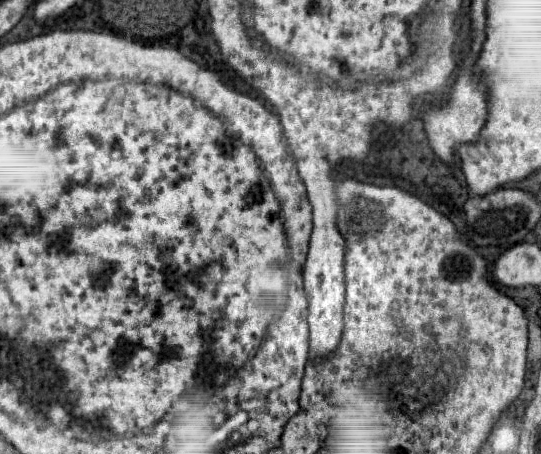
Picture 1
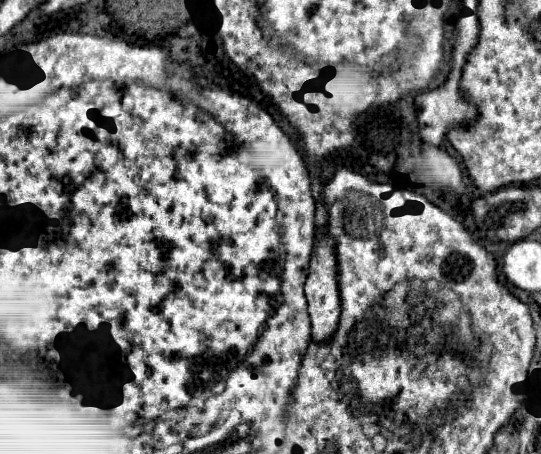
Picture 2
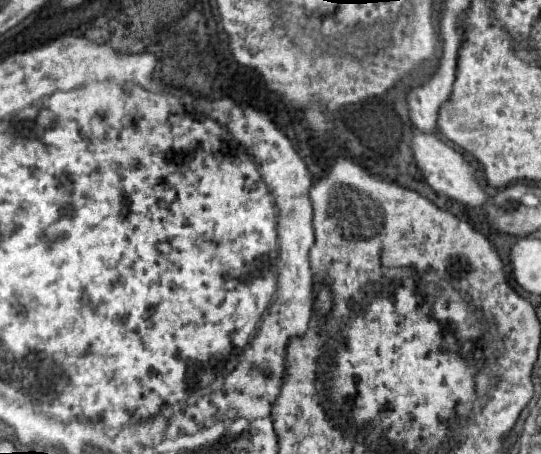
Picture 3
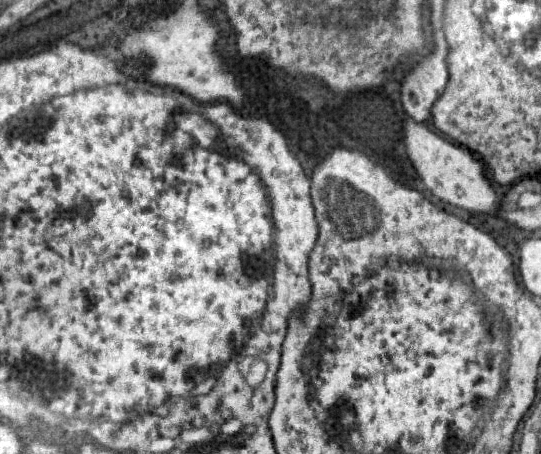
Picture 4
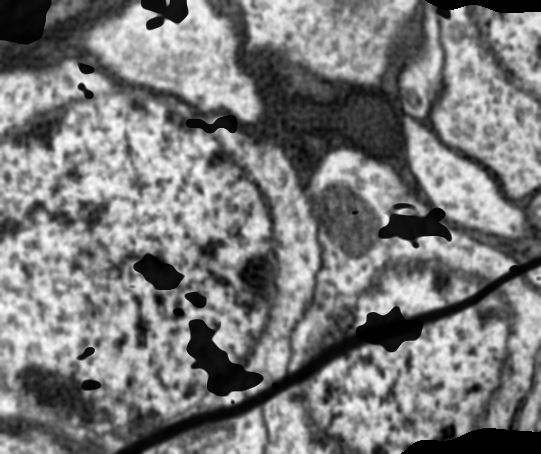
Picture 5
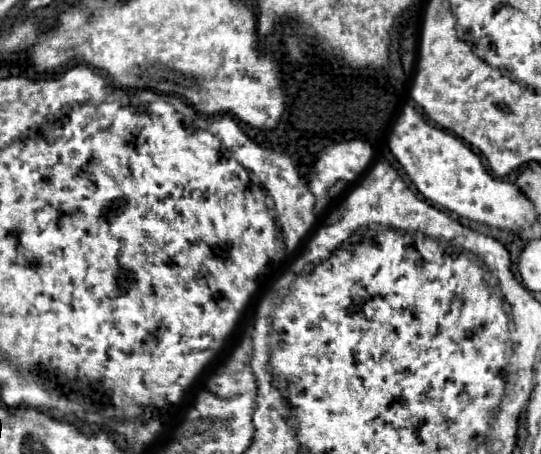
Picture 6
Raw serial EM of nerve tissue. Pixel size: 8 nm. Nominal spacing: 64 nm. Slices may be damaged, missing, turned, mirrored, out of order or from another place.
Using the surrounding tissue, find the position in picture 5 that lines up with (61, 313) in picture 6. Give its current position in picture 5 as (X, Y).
(55, 315)

